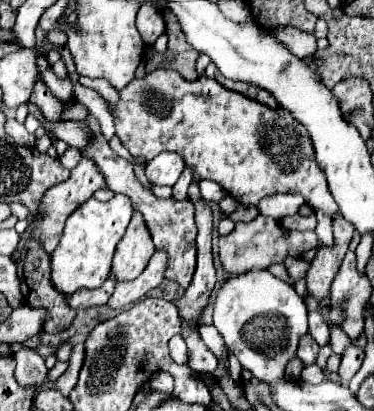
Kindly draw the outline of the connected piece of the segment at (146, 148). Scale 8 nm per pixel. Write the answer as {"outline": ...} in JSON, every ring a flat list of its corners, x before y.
{"outline":[[155,70,145,78,131,80,131,84,119,92,119,104,113,116,117,136,127,146,131,156,141,156,149,162,165,150,175,152,195,174,217,182,239,204,243,202,245,206,255,206,267,194,301,194,313,210,321,210,331,218,339,212,339,206,329,192,327,178,317,166,315,148,307,128,283,106,269,108,267,104,259,104,239,92,227,90,217,80,207,76,199,76,189,82,177,72]]}

